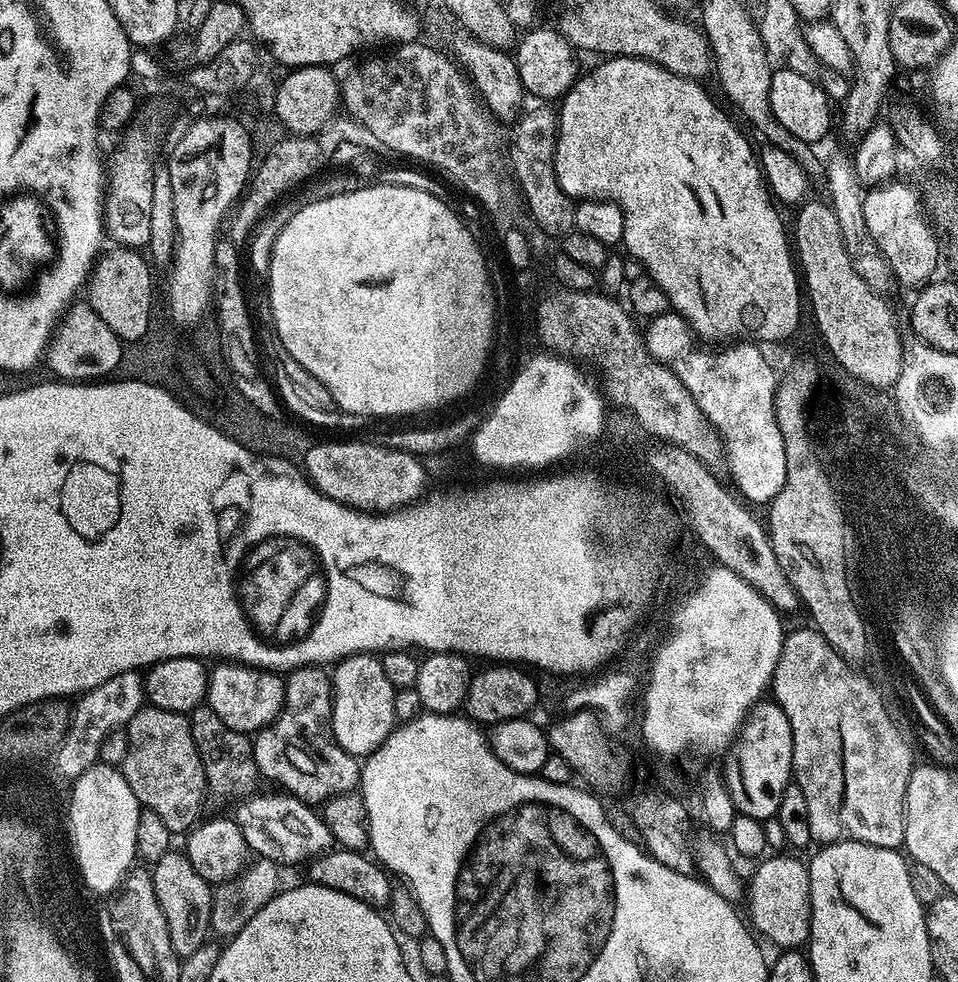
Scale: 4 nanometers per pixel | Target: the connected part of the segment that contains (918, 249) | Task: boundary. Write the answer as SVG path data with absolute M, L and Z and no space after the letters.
M896 178L869 187L864 192L864 213L868 236L874 238L880 255L890 266L895 282L923 286L937 275L935 272L940 260L942 264L942 244L926 215L922 196L910 185Z

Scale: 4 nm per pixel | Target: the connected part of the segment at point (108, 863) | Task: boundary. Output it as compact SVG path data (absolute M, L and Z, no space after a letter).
M98 762L95 771L89 772L87 769L86 773L76 787L76 797L73 800L76 852L88 883L94 888L112 888L124 868L133 867L137 863L134 834L138 830L141 806L119 767Z

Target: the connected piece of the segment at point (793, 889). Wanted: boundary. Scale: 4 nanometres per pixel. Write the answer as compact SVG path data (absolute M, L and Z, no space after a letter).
M772 854L768 856L769 860L761 859L756 864L758 866L752 881L748 880L746 884L746 901L748 900L746 916L751 927L765 941L768 939L770 943L777 944L777 949L780 950L796 950L807 945L812 921L808 869L803 859L795 860L788 855Z

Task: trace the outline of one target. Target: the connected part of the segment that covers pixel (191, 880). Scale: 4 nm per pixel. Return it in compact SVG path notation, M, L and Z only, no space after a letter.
M169 850L162 858L158 858L158 862L151 865L150 875L158 906L162 906L162 914L168 923L170 942L176 955L183 958L194 954L194 950L205 943L206 933L209 931L213 889L209 881L204 880L198 870L194 870L187 855L183 851L176 851Z

